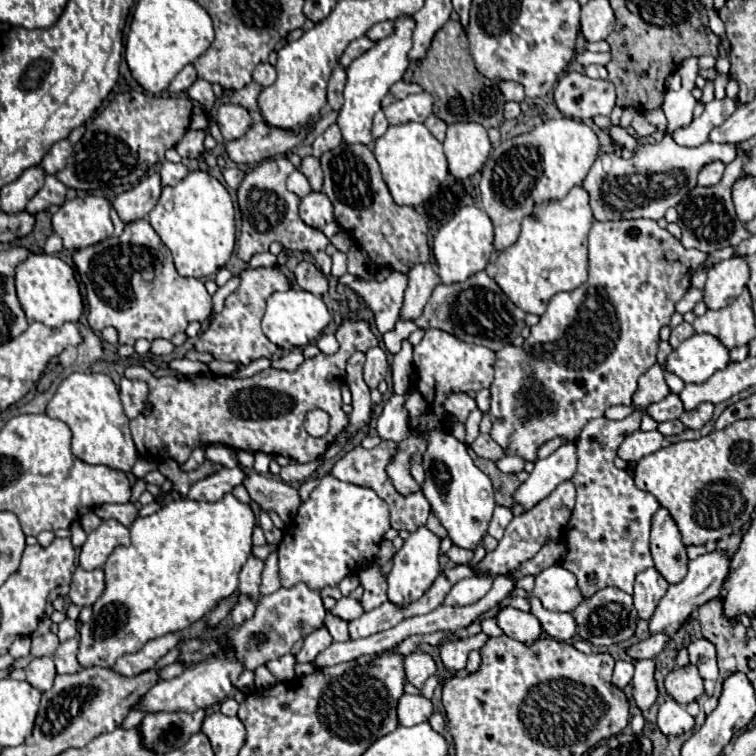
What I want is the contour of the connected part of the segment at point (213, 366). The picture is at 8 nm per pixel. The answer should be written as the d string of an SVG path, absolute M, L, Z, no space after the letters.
M214 359L208 364L208 366L214 374L231 375L238 368L239 364Z

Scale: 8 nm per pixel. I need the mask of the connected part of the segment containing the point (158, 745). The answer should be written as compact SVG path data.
M205 710L189 712L159 712L147 714L139 724L143 744L153 752L171 752L181 748L195 732L201 730Z

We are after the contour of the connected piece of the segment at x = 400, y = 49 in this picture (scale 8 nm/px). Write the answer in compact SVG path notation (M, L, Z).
M401 18L395 20L395 32L393 36L379 40L375 44L375 48L367 50L363 56L355 58L349 68L347 68L347 84L343 90L345 102L339 110L337 116L337 126L341 130L343 142L345 144L365 144L369 146L373 142L371 136L371 124L373 124L373 116L375 112L381 110L381 100L383 96L389 92L391 84L399 82L409 66L409 58L407 52L411 50L411 32L413 32L413 18Z

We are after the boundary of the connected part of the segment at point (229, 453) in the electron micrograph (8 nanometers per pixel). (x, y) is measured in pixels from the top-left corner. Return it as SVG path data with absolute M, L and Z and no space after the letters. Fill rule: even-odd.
M209 446L205 452L211 462L217 462L221 466L237 466L239 464L237 454L225 446Z

